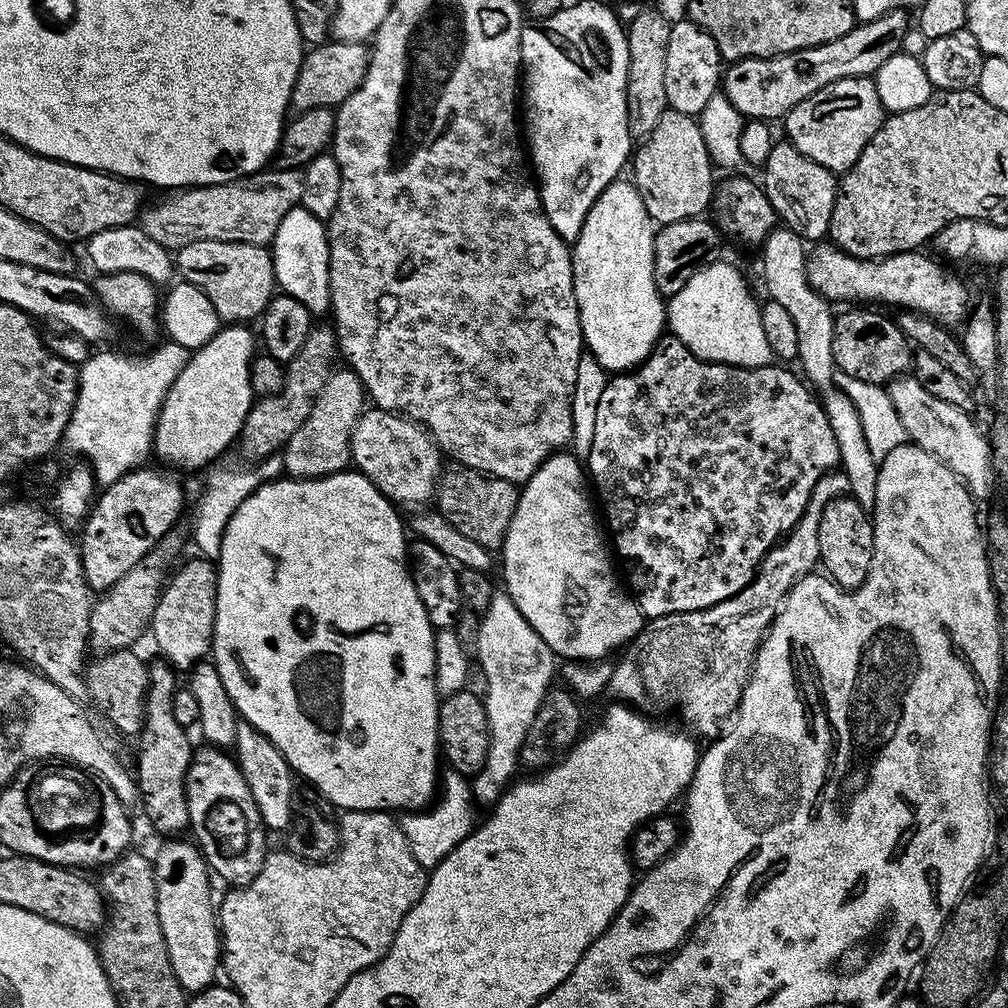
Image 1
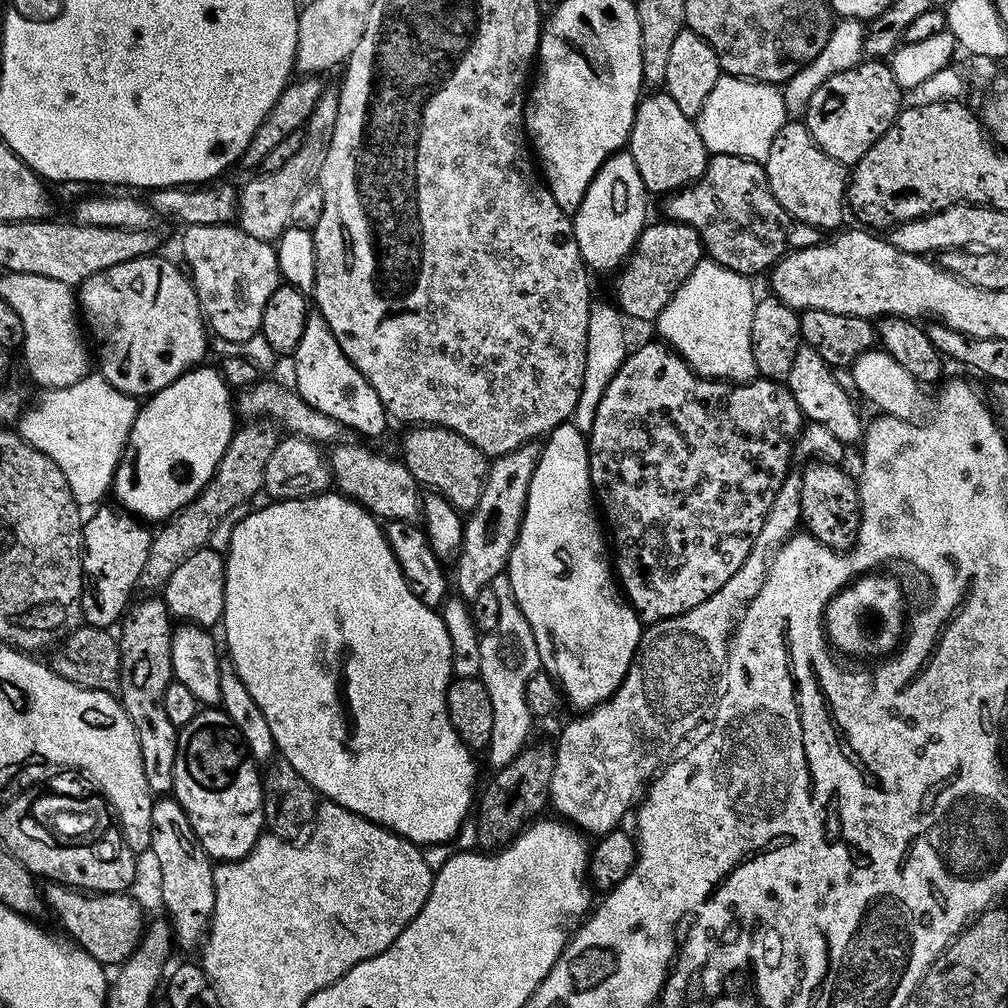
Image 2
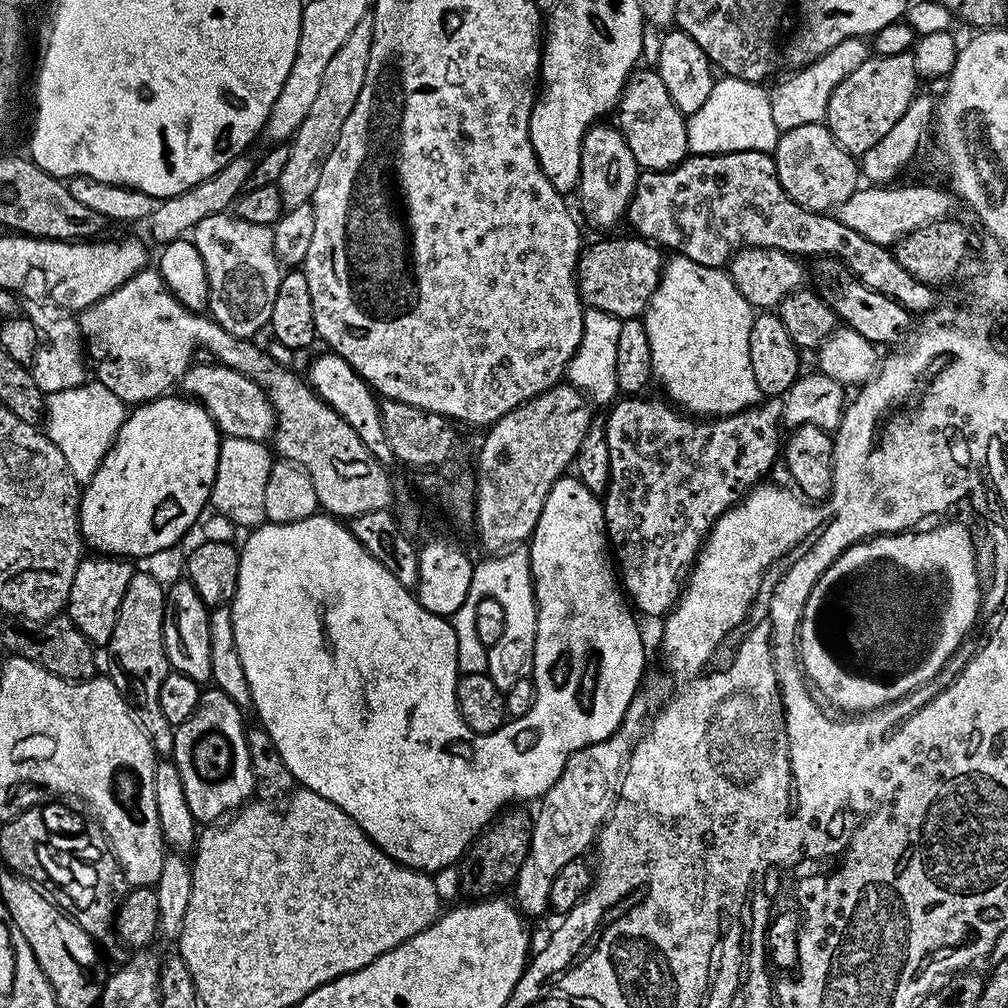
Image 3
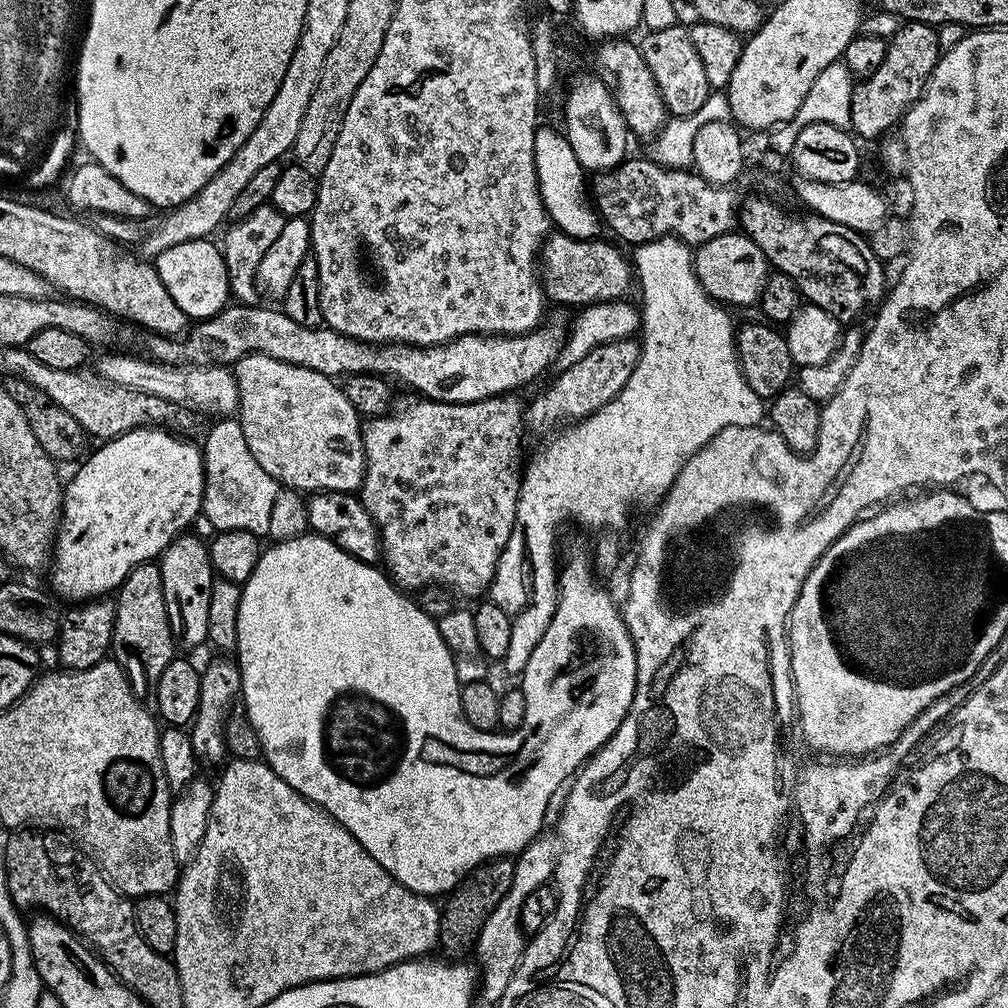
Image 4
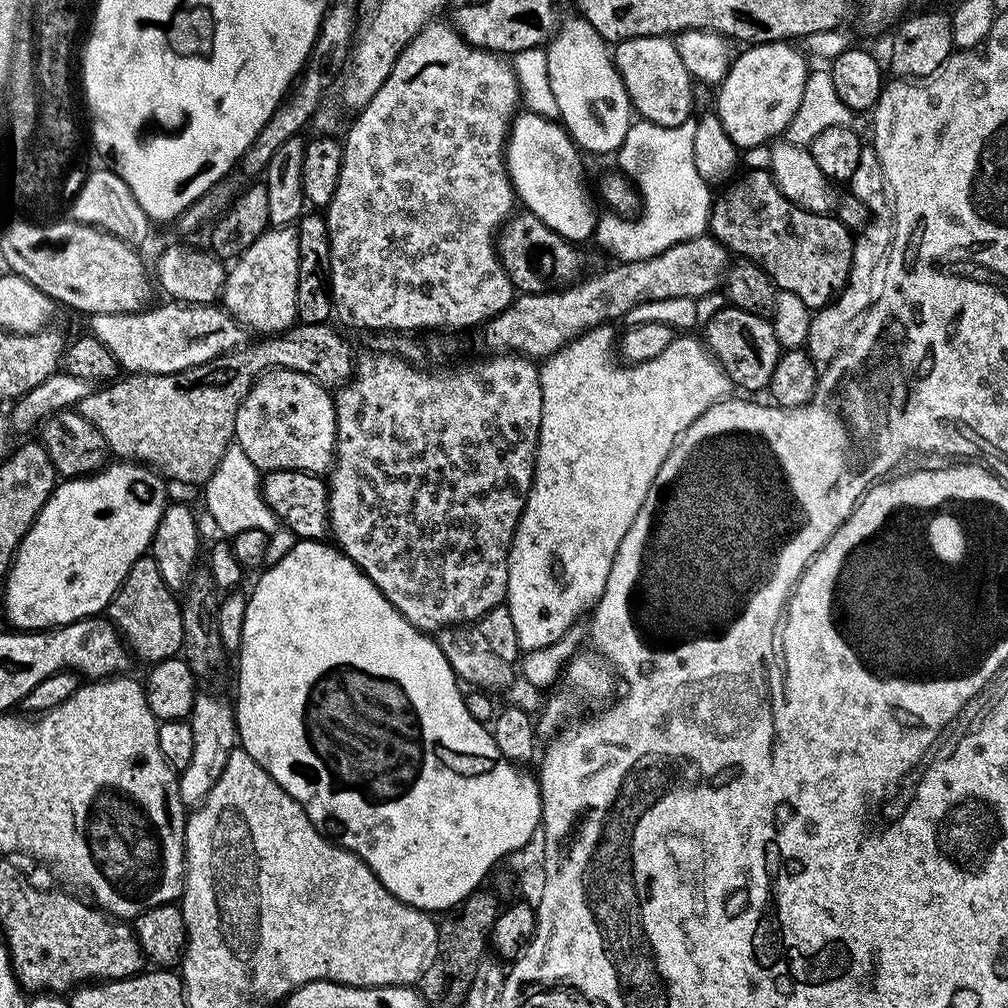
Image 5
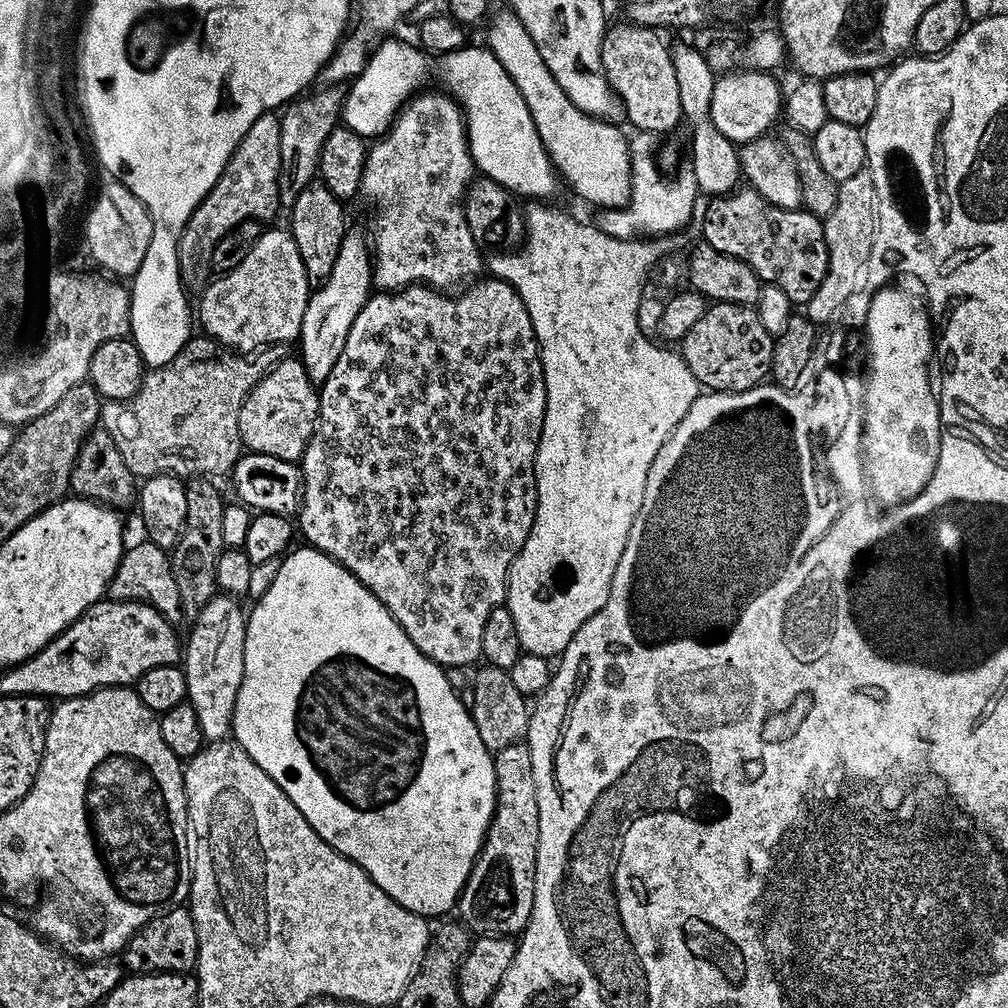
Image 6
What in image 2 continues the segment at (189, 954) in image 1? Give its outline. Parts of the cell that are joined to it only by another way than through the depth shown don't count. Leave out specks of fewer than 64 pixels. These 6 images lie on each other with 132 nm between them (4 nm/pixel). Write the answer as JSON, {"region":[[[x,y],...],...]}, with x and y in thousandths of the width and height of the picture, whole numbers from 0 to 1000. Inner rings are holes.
{"region":[[[163,788],[151,795],[151,840],[149,849],[155,852],[159,860],[159,893],[163,896],[166,912],[171,918],[171,927],[176,938],[183,940],[197,941],[201,938],[207,920],[210,916],[210,903],[212,901],[212,871],[210,863],[211,854],[202,840],[196,835],[192,823],[188,819],[188,812],[183,801],[170,789]]]}

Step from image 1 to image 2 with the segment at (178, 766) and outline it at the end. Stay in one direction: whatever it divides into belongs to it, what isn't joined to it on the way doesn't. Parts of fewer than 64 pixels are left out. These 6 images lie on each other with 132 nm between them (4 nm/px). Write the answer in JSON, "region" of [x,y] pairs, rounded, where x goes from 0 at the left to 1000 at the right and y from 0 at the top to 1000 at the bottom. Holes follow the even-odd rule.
{"region":[[[162,594],[139,595],[128,602],[117,627],[119,636],[119,682],[117,693],[137,728],[141,744],[141,764],[145,764],[145,780],[153,788],[167,788],[173,780],[173,752],[177,744],[176,723],[161,701],[161,688],[171,676],[169,637],[173,612]]]}

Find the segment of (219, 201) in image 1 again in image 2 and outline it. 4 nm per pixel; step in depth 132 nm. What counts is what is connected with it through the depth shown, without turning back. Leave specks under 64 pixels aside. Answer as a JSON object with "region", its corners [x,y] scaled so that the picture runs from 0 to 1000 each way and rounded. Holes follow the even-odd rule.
{"region":[[[322,86],[319,97],[315,97],[315,105],[308,113],[301,125],[300,145],[292,152],[292,157],[284,160],[284,165],[271,171],[254,173],[243,187],[236,190],[236,225],[248,236],[274,240],[282,233],[282,229],[290,222],[288,207],[292,199],[300,193],[304,185],[314,182],[317,178],[319,161],[323,161],[323,152],[327,149],[327,137],[331,137],[331,125],[335,121],[335,101],[337,92],[332,86]]]}

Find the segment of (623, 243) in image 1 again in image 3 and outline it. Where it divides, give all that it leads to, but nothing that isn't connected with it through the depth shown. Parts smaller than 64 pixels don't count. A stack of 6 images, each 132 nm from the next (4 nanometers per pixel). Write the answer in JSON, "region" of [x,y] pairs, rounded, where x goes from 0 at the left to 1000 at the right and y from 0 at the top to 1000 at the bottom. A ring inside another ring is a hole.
{"region":[[[592,121],[583,128],[577,141],[577,157],[575,158],[575,181],[573,191],[579,201],[579,210],[587,222],[595,226],[607,226],[620,217],[623,201],[629,192],[629,185],[633,168],[629,153],[625,153],[625,145],[621,145],[621,137],[614,126],[603,124],[603,121]]]}

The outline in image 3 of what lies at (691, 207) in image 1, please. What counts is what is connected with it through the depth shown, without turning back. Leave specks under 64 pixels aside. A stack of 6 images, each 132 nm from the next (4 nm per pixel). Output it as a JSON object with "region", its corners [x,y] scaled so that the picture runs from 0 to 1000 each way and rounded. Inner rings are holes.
{"region":[[[646,66],[637,67],[628,70],[619,82],[613,100],[613,126],[621,137],[621,145],[625,145],[625,153],[629,153],[632,168],[659,171],[663,167],[670,167],[684,154],[683,121],[673,105],[669,105],[669,97],[665,97],[665,92],[661,90],[655,72]]]}

